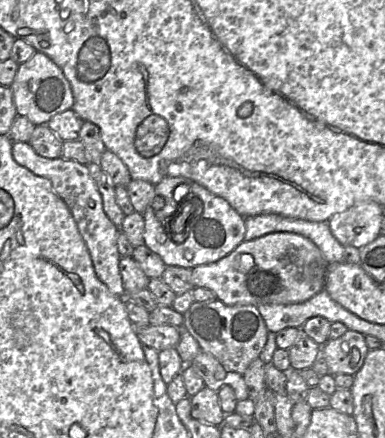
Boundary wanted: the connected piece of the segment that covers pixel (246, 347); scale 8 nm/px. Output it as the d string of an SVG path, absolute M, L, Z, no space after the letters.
M216 299L195 301L183 313L183 326L198 342L202 351L214 356L226 371L241 375L257 358L267 342L268 330L263 317L254 305L228 306Z

